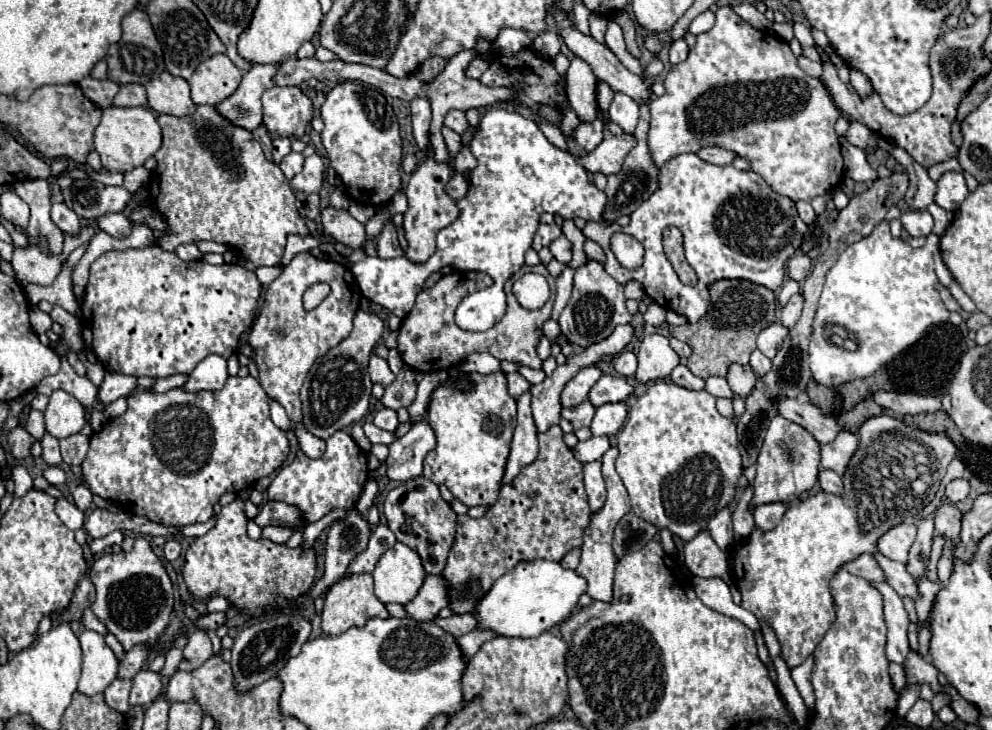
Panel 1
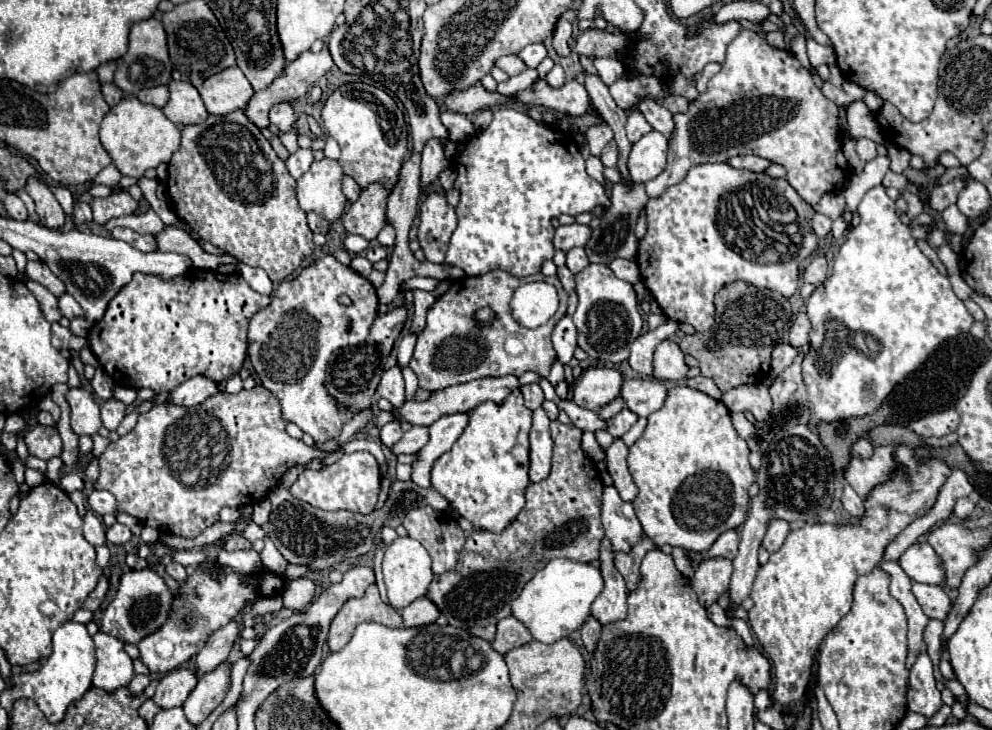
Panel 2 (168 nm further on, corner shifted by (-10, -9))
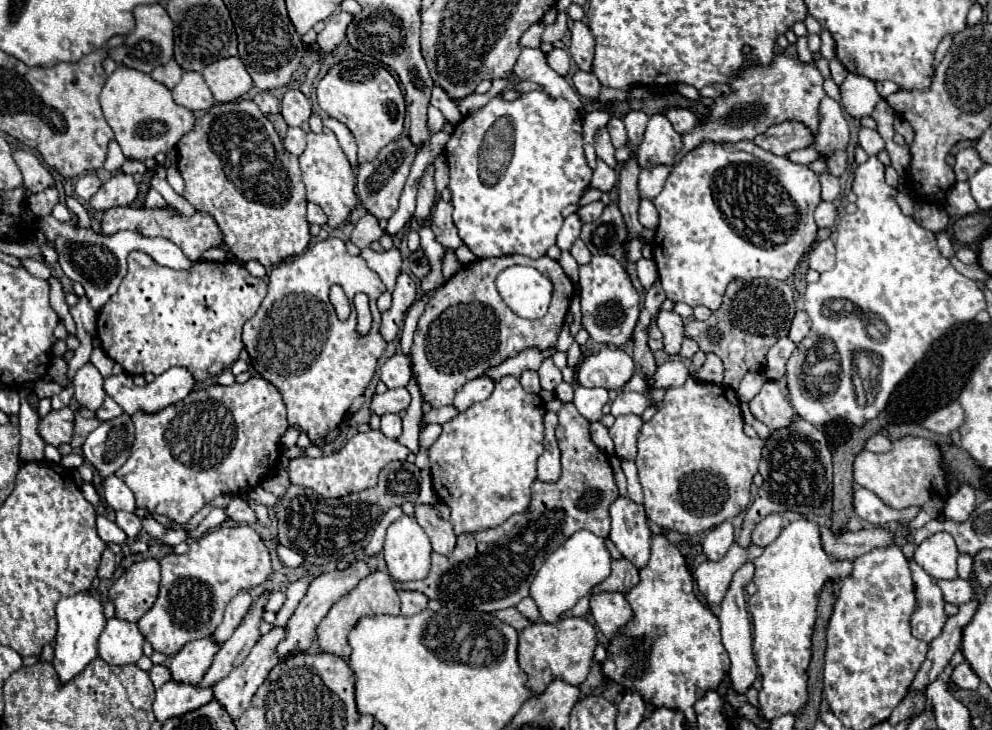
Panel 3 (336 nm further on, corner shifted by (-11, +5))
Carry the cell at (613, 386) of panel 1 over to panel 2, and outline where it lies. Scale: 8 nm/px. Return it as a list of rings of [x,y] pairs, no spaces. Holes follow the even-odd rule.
[[[636,378],[622,384],[622,398],[626,400],[626,408],[636,414],[650,416],[664,404],[666,394],[666,384],[656,378]]]

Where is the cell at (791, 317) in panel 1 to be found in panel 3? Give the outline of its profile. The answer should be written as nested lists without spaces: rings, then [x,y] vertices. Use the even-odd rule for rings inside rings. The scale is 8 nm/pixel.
[[[797,310],[793,322],[791,322],[791,330],[789,330],[789,338],[793,342],[801,342],[807,334],[809,334],[809,328],[811,328],[811,320],[807,316],[805,310]]]

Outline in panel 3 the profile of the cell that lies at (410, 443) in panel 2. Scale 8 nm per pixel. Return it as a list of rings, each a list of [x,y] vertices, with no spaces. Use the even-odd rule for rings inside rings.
[[[443,406],[443,408],[431,408],[431,412],[423,414],[423,424],[445,424],[451,418],[457,416],[457,410],[453,406]]]

